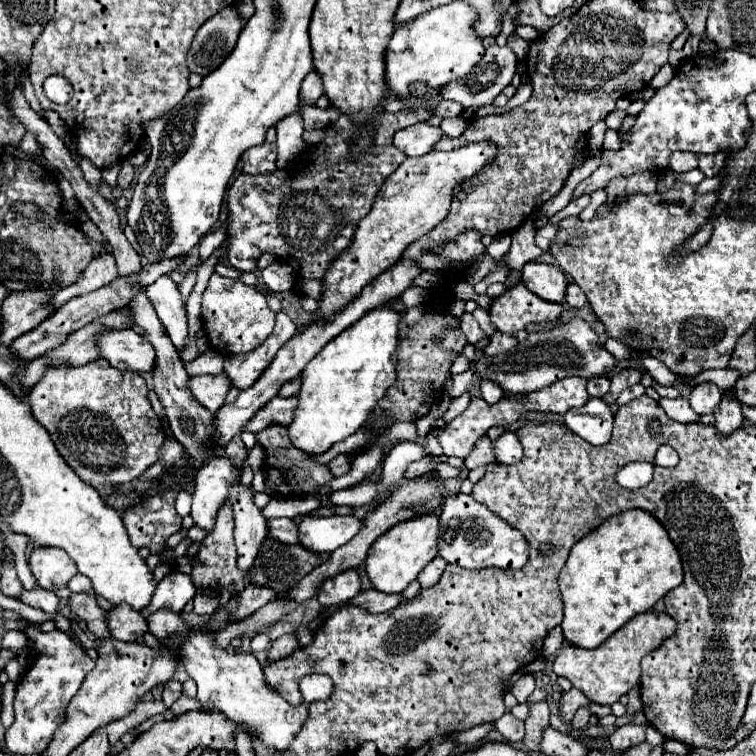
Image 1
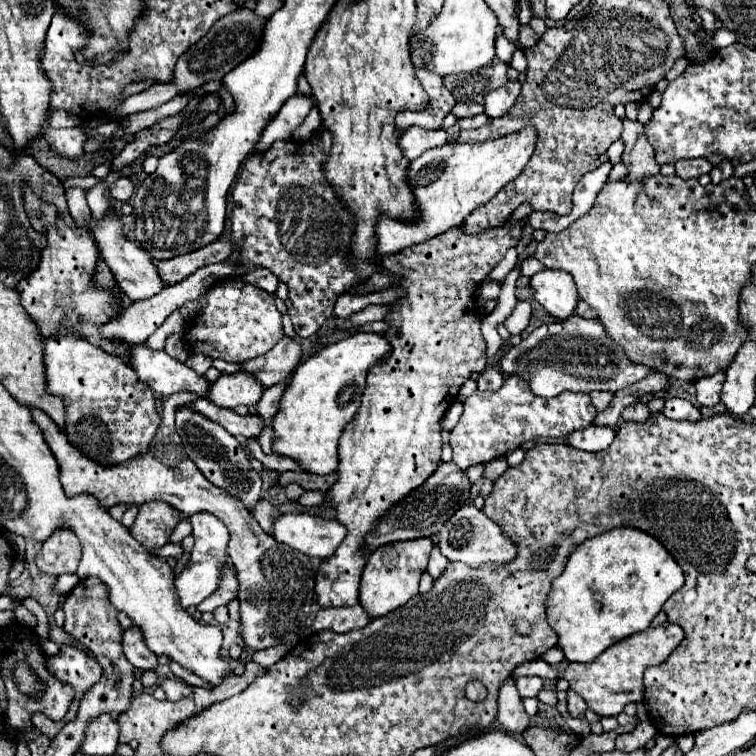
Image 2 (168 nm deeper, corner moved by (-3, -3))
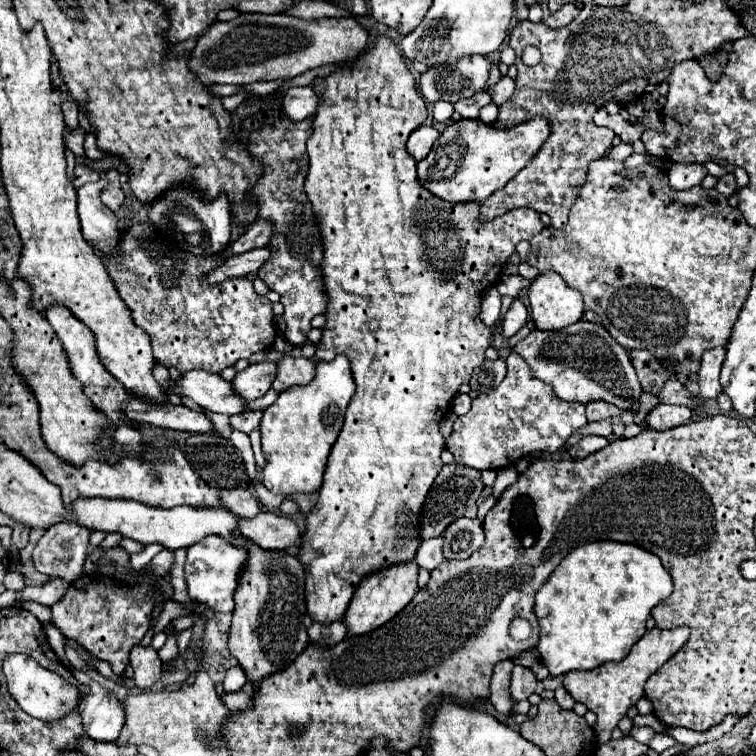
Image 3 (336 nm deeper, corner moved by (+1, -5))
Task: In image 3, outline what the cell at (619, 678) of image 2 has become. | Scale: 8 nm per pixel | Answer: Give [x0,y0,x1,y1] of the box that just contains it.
[564,626,690,744]

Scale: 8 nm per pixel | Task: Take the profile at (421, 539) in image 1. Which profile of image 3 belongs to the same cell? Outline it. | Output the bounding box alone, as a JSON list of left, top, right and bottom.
[344,562,418,636]

